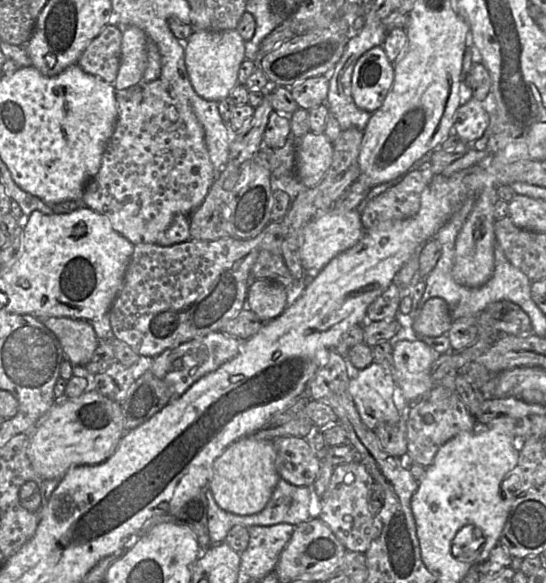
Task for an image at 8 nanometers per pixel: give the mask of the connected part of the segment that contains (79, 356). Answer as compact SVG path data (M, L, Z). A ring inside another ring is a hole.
M47 317L40 319L54 334L57 336L65 359L69 360L73 366L85 366L92 358L94 352L100 344L92 324L83 319L68 318L68 317Z

